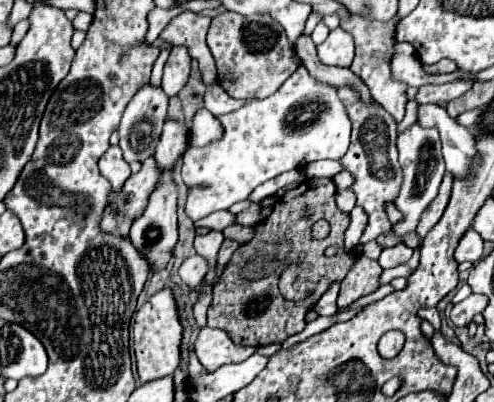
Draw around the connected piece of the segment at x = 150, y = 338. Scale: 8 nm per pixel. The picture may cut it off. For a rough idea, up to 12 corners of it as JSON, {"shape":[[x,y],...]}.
{"shape":[[165,287],[135,313],[143,383],[179,367],[183,325]]}

